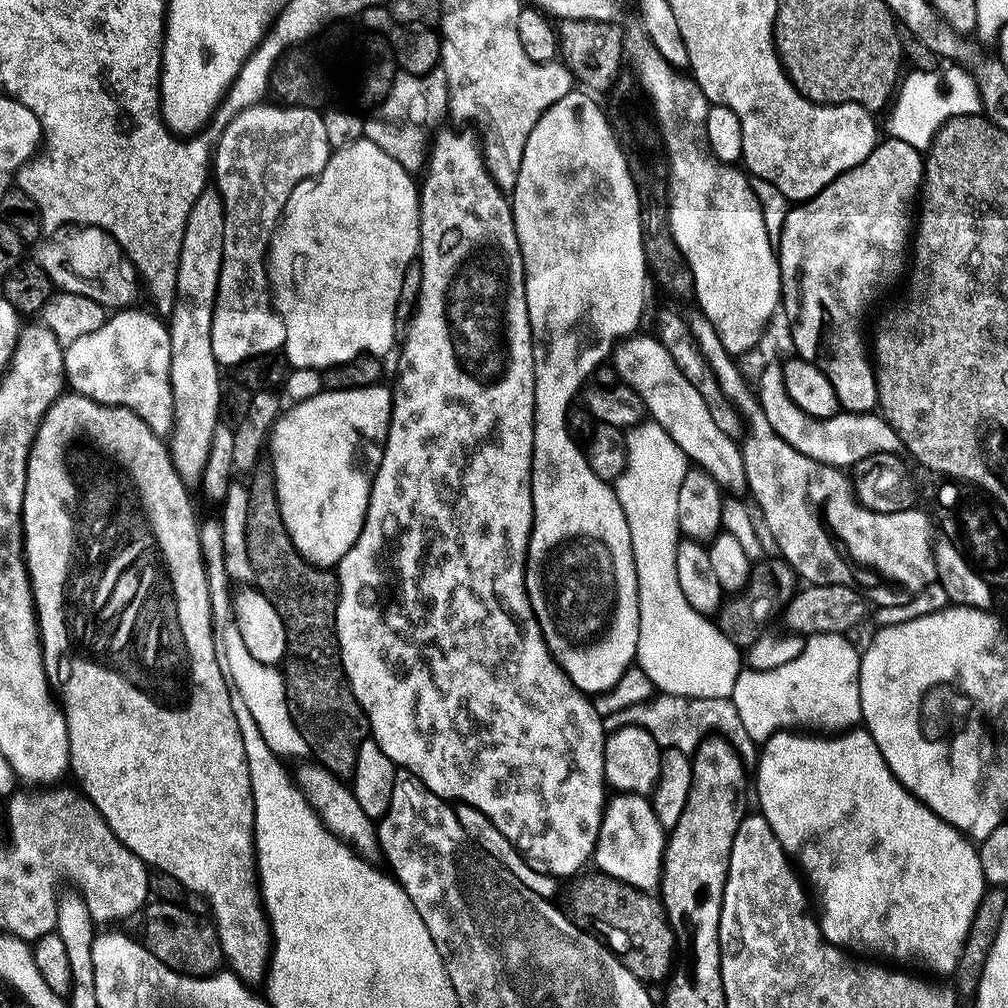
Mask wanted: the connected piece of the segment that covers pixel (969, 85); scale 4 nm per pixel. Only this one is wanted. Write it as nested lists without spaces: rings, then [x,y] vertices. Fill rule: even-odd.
[[[952,64],[947,68],[943,71],[943,74],[945,73],[943,78],[941,78],[943,74],[939,71],[922,73],[914,70],[910,72],[909,77],[907,75],[903,79],[888,122],[887,135],[891,139],[906,142],[907,145],[926,152],[931,148],[933,139],[944,124],[956,117],[976,116],[983,113],[980,88],[975,77],[961,65]],[[942,80],[945,90],[942,90]]]

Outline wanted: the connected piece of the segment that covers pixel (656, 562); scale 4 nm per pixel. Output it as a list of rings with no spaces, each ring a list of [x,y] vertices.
[[[643,422],[627,433],[628,461],[625,472],[614,484],[616,497],[626,514],[626,522],[630,526],[630,538],[634,542],[634,566],[638,570],[638,602],[640,603],[640,637],[638,638],[638,661],[639,671],[644,673],[645,678],[652,683],[657,693],[666,695],[685,696],[690,699],[726,699],[734,694],[734,686],[738,682],[742,671],[742,652],[736,643],[730,639],[709,617],[698,614],[690,602],[686,602],[686,594],[682,594],[682,585],[678,583],[678,550],[682,543],[680,519],[678,518],[678,498],[682,494],[682,486],[686,482],[686,474],[690,470],[689,458],[679,449],[673,438],[662,428],[653,422]]]

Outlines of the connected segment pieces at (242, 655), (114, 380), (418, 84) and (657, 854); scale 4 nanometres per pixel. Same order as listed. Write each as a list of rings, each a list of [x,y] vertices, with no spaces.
[[[228,624],[224,632],[222,630],[222,649],[228,656],[228,666],[235,686],[271,751],[284,760],[292,756],[308,756],[310,752],[308,746],[303,740],[302,733],[296,728],[289,711],[285,675],[273,665],[258,662],[247,649],[241,631],[234,624]]]
[[[117,311],[102,330],[65,347],[66,384],[75,395],[111,408],[129,408],[156,436],[168,438],[175,430],[169,325],[148,312],[138,311]]]
[[[436,67],[428,75],[422,76],[397,73],[388,98],[367,115],[369,118],[364,124],[363,137],[374,142],[408,173],[419,175],[426,166],[426,140],[424,144],[422,128],[445,116],[448,104],[449,82],[443,67]]]
[[[616,794],[607,801],[593,856],[595,867],[598,866],[597,871],[601,875],[618,878],[644,892],[657,891],[663,876],[664,852],[667,848],[666,829],[662,822],[658,822],[658,814],[652,809],[649,797]]]

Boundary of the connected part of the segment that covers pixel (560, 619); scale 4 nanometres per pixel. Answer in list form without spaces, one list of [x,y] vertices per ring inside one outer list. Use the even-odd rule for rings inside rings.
[[[583,532],[563,536],[559,544],[547,549],[547,556],[542,556],[539,560],[529,557],[526,586],[541,628],[551,625],[562,650],[575,648],[577,651],[587,651],[587,648],[607,640],[608,636],[611,636],[611,630],[615,629],[621,599],[618,594],[620,584],[617,578],[616,558],[612,555],[607,541],[600,540],[594,533]]]

